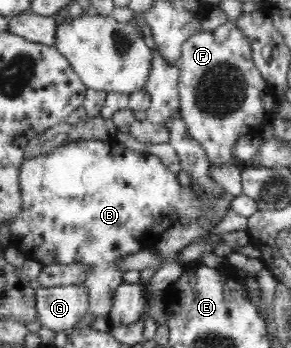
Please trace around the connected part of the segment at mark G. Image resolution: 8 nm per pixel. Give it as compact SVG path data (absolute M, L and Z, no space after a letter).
M84 285L41 287L35 291L37 320L41 326L53 331L73 329L85 316L89 306L89 295Z

